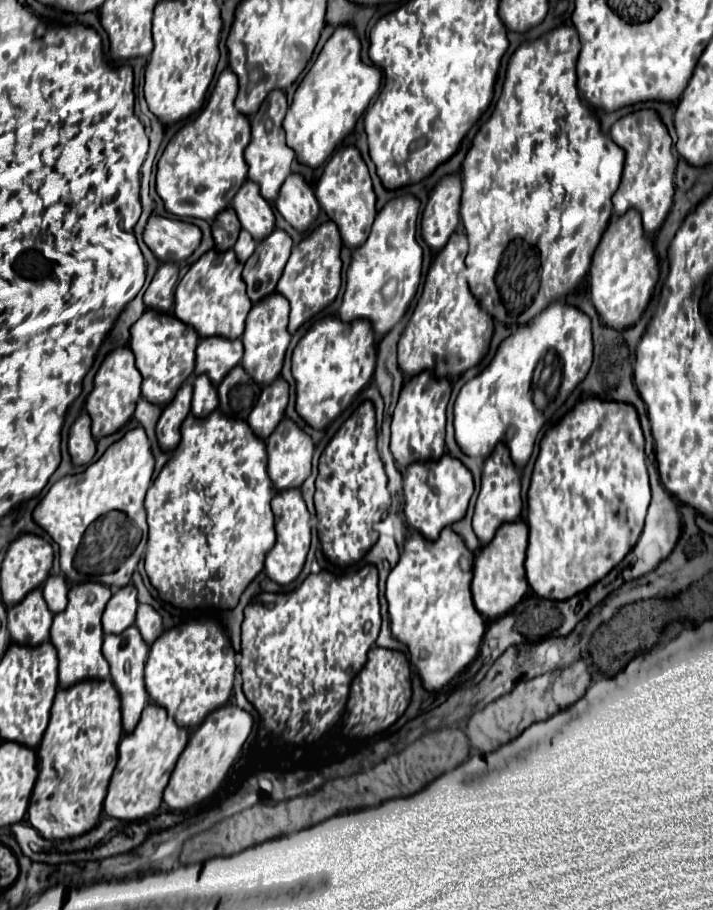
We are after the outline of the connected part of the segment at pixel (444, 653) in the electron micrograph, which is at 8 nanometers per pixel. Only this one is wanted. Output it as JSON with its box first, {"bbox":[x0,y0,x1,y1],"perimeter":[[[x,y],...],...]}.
{"bbox":[385,527,485,691],"perimeter":[[[445,527],[435,541],[415,531],[405,541],[401,559],[387,577],[385,597],[389,603],[391,631],[409,647],[411,663],[419,669],[427,691],[437,691],[449,683],[479,651],[485,619],[471,599],[471,567],[473,553],[451,527]]]}

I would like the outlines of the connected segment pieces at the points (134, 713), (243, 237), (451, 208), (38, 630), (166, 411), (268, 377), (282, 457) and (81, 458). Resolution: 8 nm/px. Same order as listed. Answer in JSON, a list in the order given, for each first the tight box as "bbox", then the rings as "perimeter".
[{"bbox":[103,625,149,733],"perimeter":[[[131,625],[129,629],[125,629],[119,635],[105,635],[105,639],[103,639],[103,655],[111,665],[111,679],[121,695],[121,713],[123,713],[125,733],[131,733],[135,729],[143,707],[149,703],[149,695],[147,695],[145,683],[143,683],[143,665],[147,661],[147,653],[149,653],[149,645],[143,641],[143,637],[135,625]]]},{"bbox":[233,229,255,263],"perimeter":[[[241,229],[239,239],[237,239],[237,243],[235,243],[233,249],[235,249],[235,253],[237,253],[237,259],[239,259],[241,263],[245,263],[245,261],[251,257],[253,249],[255,249],[255,239],[253,239],[245,229]]]},{"bbox":[421,175,461,249],"perimeter":[[[445,175],[429,195],[421,217],[421,235],[433,249],[441,249],[459,225],[461,177]]]},{"bbox":[7,589,53,645],"perimeter":[[[33,589],[27,597],[7,611],[7,629],[19,645],[39,645],[49,641],[53,613],[49,611],[41,589]]]},{"bbox":[157,383,193,451],"perimeter":[[[185,383],[177,391],[175,399],[169,405],[163,407],[161,419],[157,423],[157,439],[159,439],[159,445],[161,445],[163,451],[175,449],[177,443],[179,443],[179,439],[181,439],[179,427],[181,427],[183,419],[191,411],[191,393],[193,393],[191,383]]]},{"bbox":[241,293,291,385],"perimeter":[[[271,293],[269,297],[263,297],[249,311],[245,333],[241,337],[245,345],[245,355],[241,359],[241,365],[257,383],[269,385],[281,373],[285,351],[291,341],[291,335],[287,331],[287,317],[289,317],[289,301],[281,293]]]},{"bbox":[265,417,313,489],"perimeter":[[[289,417],[281,419],[269,439],[265,439],[269,467],[267,473],[275,489],[301,487],[311,473],[313,441]]]},{"bbox":[69,411,95,465],"perimeter":[[[83,411],[69,431],[69,455],[73,465],[87,465],[95,455],[95,439],[91,435],[91,417]]]}]

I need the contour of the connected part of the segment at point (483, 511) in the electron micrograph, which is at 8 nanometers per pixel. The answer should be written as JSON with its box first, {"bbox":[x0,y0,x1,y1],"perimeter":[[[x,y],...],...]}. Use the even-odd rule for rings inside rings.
{"bbox":[473,443,521,545],"perimeter":[[[499,443],[495,447],[495,451],[485,459],[483,463],[483,475],[481,475],[481,491],[475,503],[475,513],[473,513],[473,531],[479,537],[481,545],[487,545],[497,527],[501,523],[509,523],[509,521],[517,521],[519,513],[521,513],[521,479],[519,473],[511,461],[509,449],[505,443]]]}

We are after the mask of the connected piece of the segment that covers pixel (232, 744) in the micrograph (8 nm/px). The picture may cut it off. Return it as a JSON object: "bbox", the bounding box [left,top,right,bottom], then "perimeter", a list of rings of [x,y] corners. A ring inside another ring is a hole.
{"bbox":[163,703,253,811],"perimeter":[[[233,703],[223,705],[215,709],[213,713],[209,713],[209,717],[197,727],[197,731],[193,731],[185,751],[181,753],[171,773],[169,785],[165,787],[163,801],[171,809],[181,811],[181,809],[189,809],[191,805],[197,805],[203,799],[207,799],[221,785],[229,767],[237,759],[247,735],[251,733],[251,725],[253,725],[251,715]]]}

